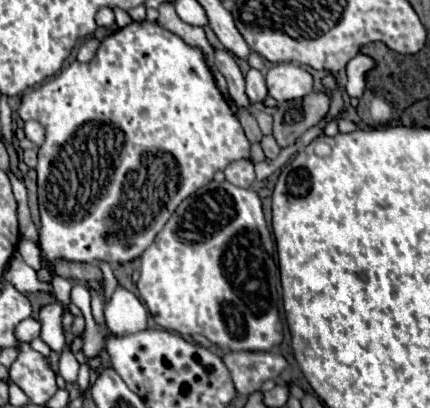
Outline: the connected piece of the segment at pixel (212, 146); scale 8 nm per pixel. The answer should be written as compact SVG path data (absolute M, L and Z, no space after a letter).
M133 22L115 34L107 36L95 58L87 64L73 60L57 78L47 80L43 86L37 86L35 90L27 92L21 100L19 108L21 120L37 120L45 124L47 134L45 142L39 148L39 164L37 164L37 182L39 182L39 212L41 212L41 226L39 226L39 250L41 250L41 270L37 270L37 278L45 284L53 282L55 276L55 264L57 260L65 262L93 262L93 260L107 260L107 262L129 262L143 254L143 250L153 242L153 238L161 232L169 216L175 212L175 208L191 196L197 188L209 184L213 180L215 170L225 170L227 164L235 160L251 160L251 146L249 140L235 116L235 112L229 108L229 104L223 100L219 88L215 86L215 80L205 64L203 54L197 48L187 46L179 36L171 34L169 30L153 24L153 22Z

